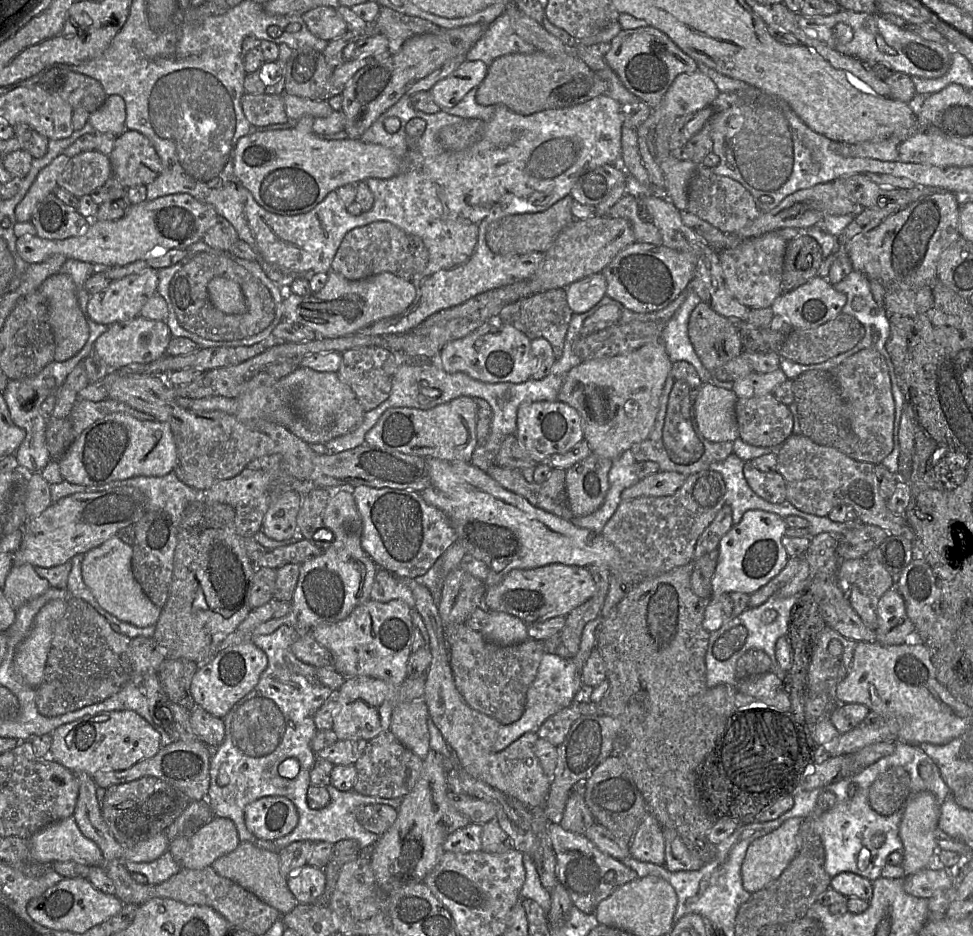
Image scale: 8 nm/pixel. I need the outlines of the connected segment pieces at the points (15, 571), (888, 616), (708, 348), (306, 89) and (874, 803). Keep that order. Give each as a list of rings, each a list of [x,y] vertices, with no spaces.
[[[13,565],[7,575],[3,592],[17,610],[28,601],[45,593],[49,587],[49,582],[35,572],[34,566]]]
[[[895,588],[887,590],[877,604],[875,641],[883,645],[904,644],[913,631],[915,626],[907,616],[902,595]]]
[[[704,302],[692,311],[688,333],[695,353],[712,373],[744,350],[736,321],[721,316]]]
[[[293,50],[286,62],[284,93],[313,101],[328,101],[341,95],[345,87],[335,84],[334,69],[321,52]]]
[[[902,766],[880,773],[869,789],[868,799],[874,811],[889,816],[903,808],[911,794],[911,779]]]

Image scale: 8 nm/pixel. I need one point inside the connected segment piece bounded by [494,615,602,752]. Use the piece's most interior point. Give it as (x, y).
(558, 680)

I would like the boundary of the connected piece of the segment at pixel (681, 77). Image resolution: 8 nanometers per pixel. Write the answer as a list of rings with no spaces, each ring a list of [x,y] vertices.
[[[699,70],[679,74],[661,102],[652,108],[649,117],[639,125],[637,134],[647,136],[662,118],[680,117],[710,106],[719,93],[714,81]]]

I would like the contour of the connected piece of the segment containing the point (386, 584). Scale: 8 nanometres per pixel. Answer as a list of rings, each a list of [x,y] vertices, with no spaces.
[[[379,568],[371,590],[371,599],[379,602],[403,600],[411,608],[415,607],[415,599],[404,579],[399,578],[389,571]]]

